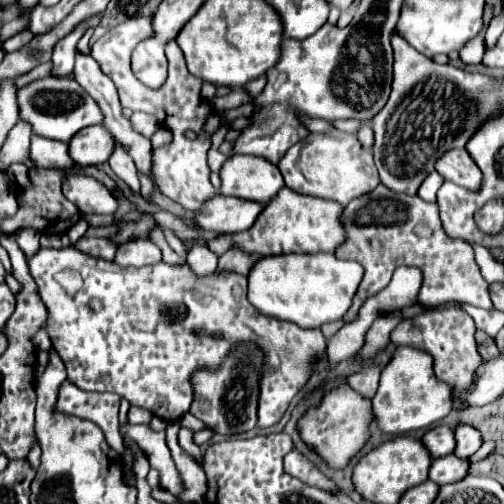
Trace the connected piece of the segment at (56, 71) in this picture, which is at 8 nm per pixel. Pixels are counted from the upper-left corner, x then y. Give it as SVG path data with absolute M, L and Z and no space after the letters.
M89 15L87 21L81 21L81 25L77 25L75 31L71 31L67 37L63 37L63 39L55 45L53 57L51 57L51 61L53 61L53 71L51 71L51 75L55 75L55 77L65 77L65 75L69 75L69 73L73 71L75 51L77 51L79 39L85 35L87 29L97 27L99 21L101 21L101 15L97 15L97 17L91 17L91 15Z

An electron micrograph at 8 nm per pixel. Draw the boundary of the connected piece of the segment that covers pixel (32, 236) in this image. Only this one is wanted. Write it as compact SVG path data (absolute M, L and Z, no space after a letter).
M23 229L17 231L17 243L23 249L25 255L35 255L35 251L39 251L40 235L33 229Z

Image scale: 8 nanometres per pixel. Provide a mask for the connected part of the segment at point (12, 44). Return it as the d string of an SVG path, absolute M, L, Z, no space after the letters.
M25 29L25 31L13 35L11 39L7 39L7 41L3 43L3 49L5 49L5 51L19 51L19 49L25 47L31 39L33 39L33 33L31 33L29 29Z

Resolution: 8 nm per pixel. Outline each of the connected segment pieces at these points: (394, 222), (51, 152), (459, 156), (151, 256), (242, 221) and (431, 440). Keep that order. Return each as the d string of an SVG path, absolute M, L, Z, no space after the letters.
M377 185L371 193L353 199L341 215L345 241L337 245L337 259L353 259L363 265L365 275L353 297L353 305L345 313L343 321L353 321L361 303L379 293L391 281L395 267L413 265L423 271L423 287L419 291L419 303L439 305L445 301L461 301L473 307L491 311L487 281L475 263L473 249L463 239L453 239L443 231L439 221L437 203L427 203L417 195L395 193L385 185Z
M31 137L31 161L37 167L75 167L67 155L67 143Z
M465 149L447 151L441 159L437 159L435 171L445 181L451 181L465 189L477 189L481 183L481 171Z
M149 239L133 241L133 243L123 243L113 259L121 267L145 267L161 261L161 251L155 243Z
M215 195L195 211L195 223L203 231L239 233L249 229L261 211L261 203L253 203L239 197Z
M435 425L433 429L429 429L423 437L421 443L425 445L425 449L431 453L433 459L437 457L445 457L453 451L455 447L455 437L453 437L453 429L449 425Z

